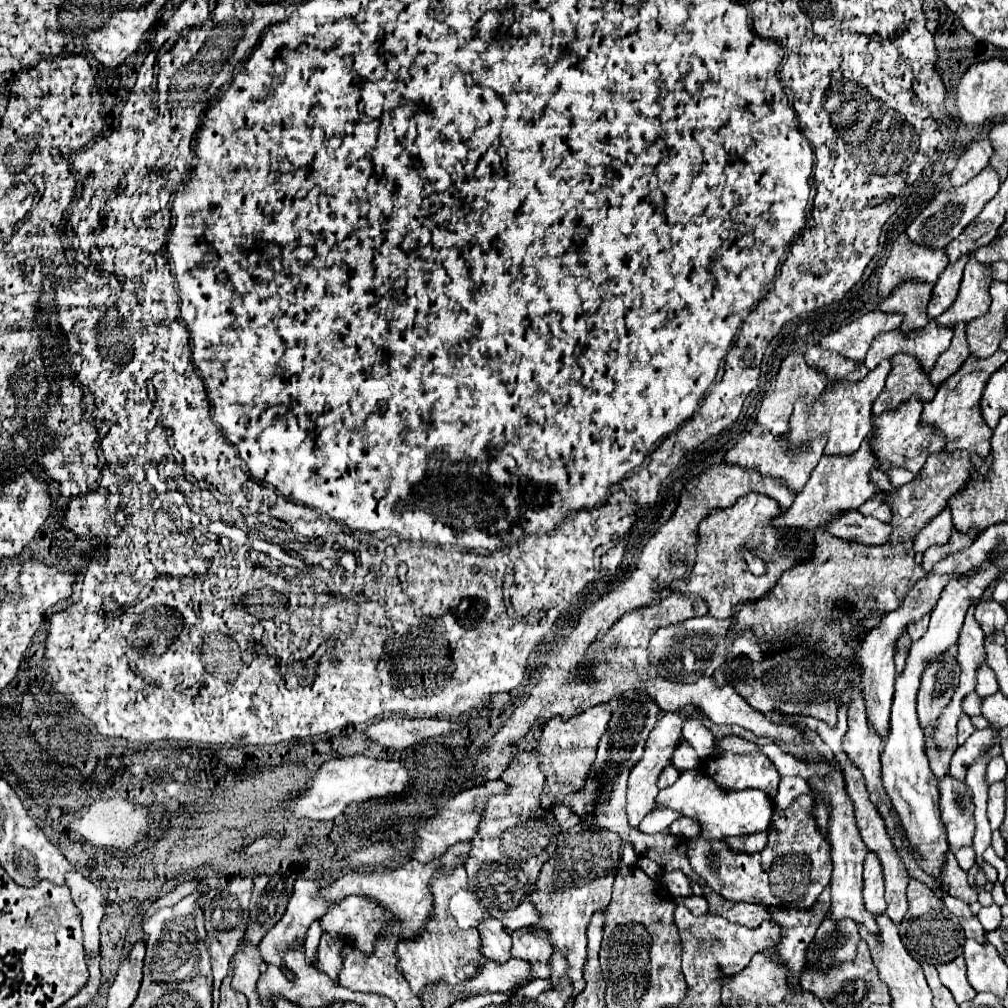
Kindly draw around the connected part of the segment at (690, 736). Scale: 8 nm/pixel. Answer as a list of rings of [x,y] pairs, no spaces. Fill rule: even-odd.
[[[688,717],[684,721],[682,727],[682,737],[696,749],[696,753],[700,755],[700,759],[710,757],[714,749],[714,736],[709,729],[707,729],[700,719]]]

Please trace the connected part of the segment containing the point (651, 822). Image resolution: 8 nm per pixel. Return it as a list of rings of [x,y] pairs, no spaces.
[[[654,809],[654,813],[646,815],[646,819],[642,819],[642,823],[638,825],[638,829],[640,829],[642,833],[648,833],[648,835],[660,833],[660,831],[664,831],[666,827],[670,827],[678,817],[680,817],[680,815],[674,813],[672,809]]]

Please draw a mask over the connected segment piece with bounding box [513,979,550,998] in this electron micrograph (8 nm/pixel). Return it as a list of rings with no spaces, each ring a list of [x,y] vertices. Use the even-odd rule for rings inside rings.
[[[536,979],[536,981],[532,981],[521,987],[513,996],[522,995],[524,997],[534,998],[543,991],[546,991],[546,989],[550,989],[550,981],[548,979]]]

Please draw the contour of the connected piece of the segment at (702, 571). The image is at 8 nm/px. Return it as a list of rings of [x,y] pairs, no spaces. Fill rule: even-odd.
[[[748,493],[732,507],[710,513],[710,517],[702,519],[698,525],[698,559],[692,573],[682,581],[674,581],[670,589],[676,593],[694,593],[704,597],[710,615],[718,619],[730,617],[732,609],[744,601],[756,601],[764,597],[778,583],[784,571],[802,561],[808,561],[814,553],[814,535],[802,529],[774,527],[772,519],[778,515],[782,515],[780,505],[762,493]],[[740,547],[758,553],[758,557],[766,561],[768,569],[764,575],[756,577],[748,571],[746,563],[742,561]]]

